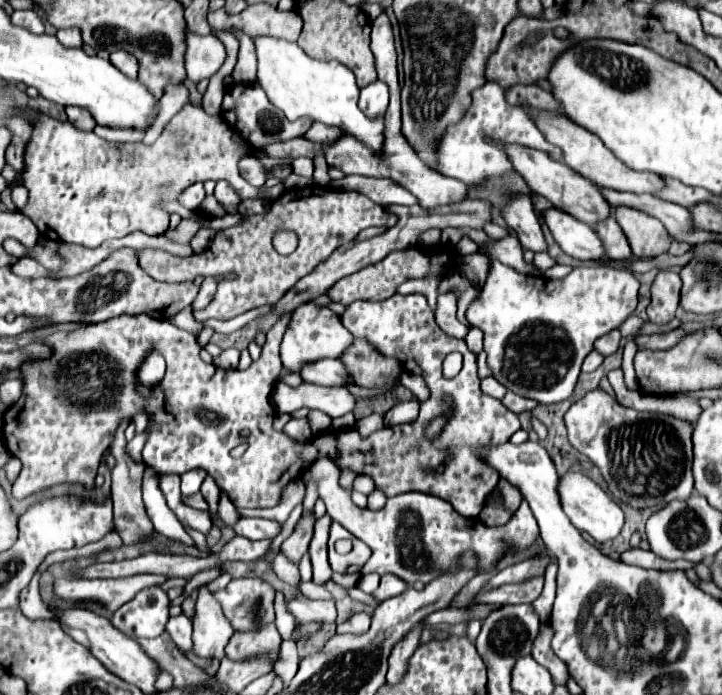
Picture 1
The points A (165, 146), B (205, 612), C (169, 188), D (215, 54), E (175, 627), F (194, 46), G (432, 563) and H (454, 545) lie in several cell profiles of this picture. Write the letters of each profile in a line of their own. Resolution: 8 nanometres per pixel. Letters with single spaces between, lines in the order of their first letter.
A C
B
D F
E
G H

